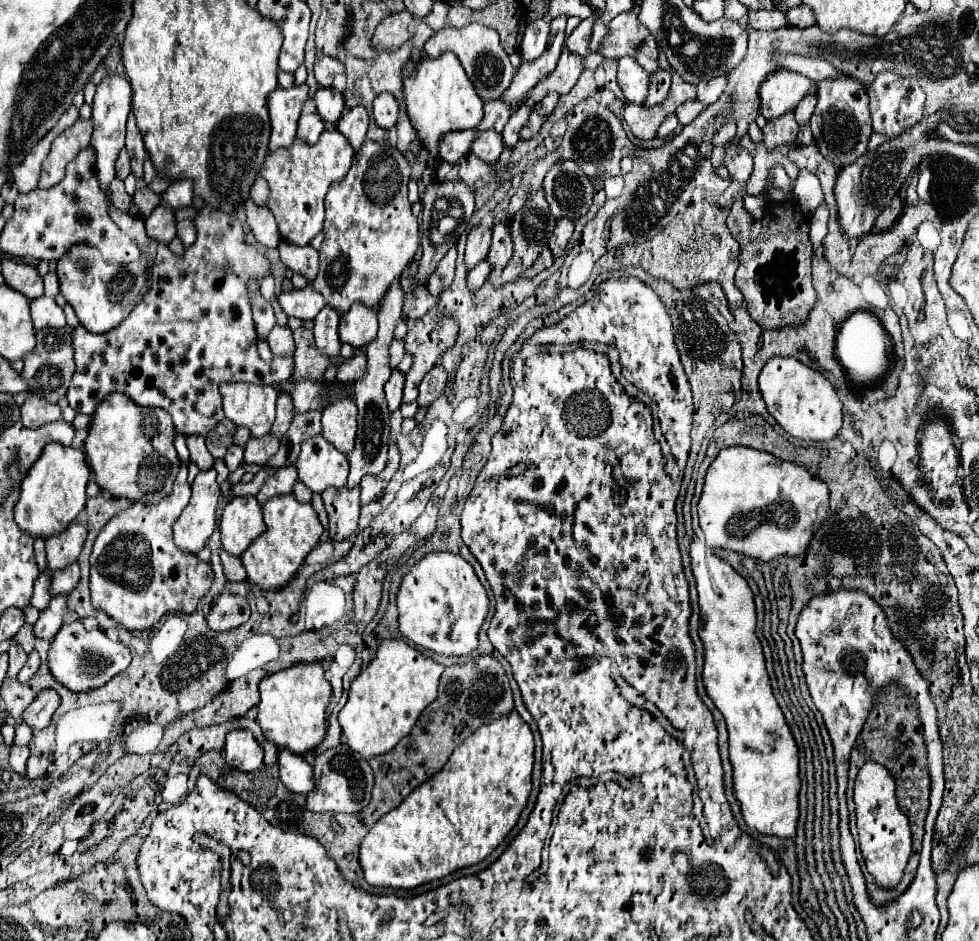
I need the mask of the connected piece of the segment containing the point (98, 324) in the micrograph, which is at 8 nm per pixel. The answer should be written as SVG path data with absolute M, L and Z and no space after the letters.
M130 218L128 232L134 234L138 244L142 246L140 262L132 262L128 266L110 264L88 242L74 244L74 248L70 248L66 252L66 256L62 256L58 260L56 272L58 272L58 282L60 282L60 294L74 308L80 324L84 324L90 332L100 334L100 332L108 332L108 330L116 328L148 292L150 266L156 256L158 242L152 240L150 236L146 236L146 228L144 228L142 218Z

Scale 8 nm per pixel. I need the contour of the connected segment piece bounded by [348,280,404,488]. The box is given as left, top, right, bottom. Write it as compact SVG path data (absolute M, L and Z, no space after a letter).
M394 280L388 294L384 296L384 300L380 304L378 336L366 346L366 358L368 358L366 374L354 382L354 390L356 390L354 402L358 406L358 434L356 434L356 446L348 454L348 462L350 462L348 488L358 486L366 474L380 474L386 466L388 438L390 438L390 410L384 400L384 384L388 382L388 378L392 374L392 368L388 362L388 346L394 338L394 326L402 318L402 300L404 300L404 292L399 280Z

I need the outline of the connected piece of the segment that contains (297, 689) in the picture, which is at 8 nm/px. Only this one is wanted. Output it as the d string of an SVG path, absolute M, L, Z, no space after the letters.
M300 662L280 672L266 676L260 682L258 724L268 740L280 748L288 748L294 754L304 754L316 748L326 734L326 706L332 696L332 686L326 680L322 662Z

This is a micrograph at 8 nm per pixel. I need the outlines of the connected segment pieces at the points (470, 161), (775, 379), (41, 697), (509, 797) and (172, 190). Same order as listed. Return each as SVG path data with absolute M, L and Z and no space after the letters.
M469 153L459 161L458 175L468 186L482 188L492 178L492 170L480 158Z
M772 356L762 368L758 384L768 412L790 436L800 440L830 440L838 436L842 426L842 402L832 382L818 370L790 356Z
M44 690L36 696L36 700L24 710L24 716L22 720L30 726L30 728L36 728L36 730L42 730L46 728L50 722L52 722L52 714L56 712L60 704L60 698L54 690Z
M514 710L490 724L484 724L464 740L432 780L412 790L400 806L384 814L360 844L360 866L364 880L372 886L416 888L420 884L444 878L454 870L482 862L516 826L528 796L534 764L534 738L528 724Z
M174 180L170 188L162 194L162 204L168 204L172 208L186 208L194 200L194 188L190 180Z

